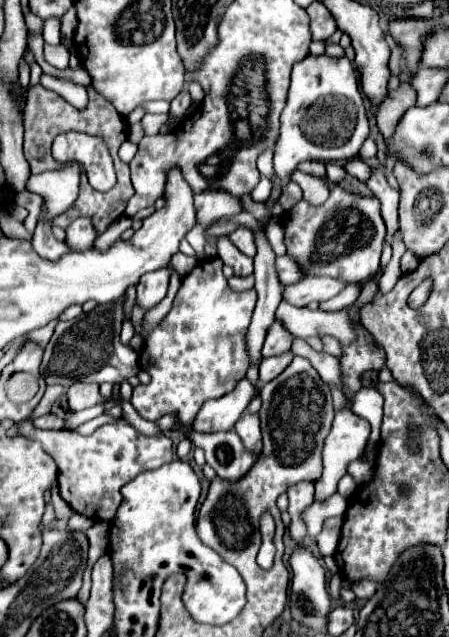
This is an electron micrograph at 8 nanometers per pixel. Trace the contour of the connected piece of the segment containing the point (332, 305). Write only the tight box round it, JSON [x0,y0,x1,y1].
[320,284,356,312]

